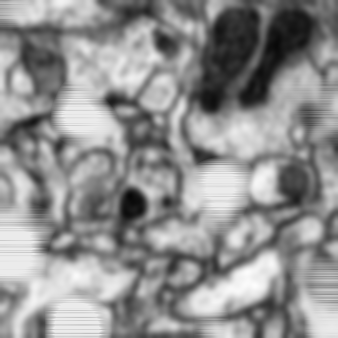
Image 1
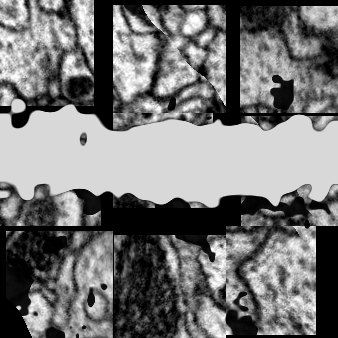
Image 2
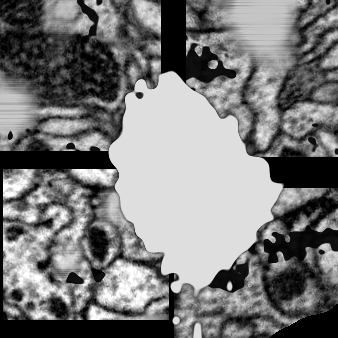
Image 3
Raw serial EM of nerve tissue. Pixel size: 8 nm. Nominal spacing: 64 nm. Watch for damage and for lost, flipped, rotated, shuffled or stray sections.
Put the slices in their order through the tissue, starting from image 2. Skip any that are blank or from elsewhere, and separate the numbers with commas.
2, 3, 1

